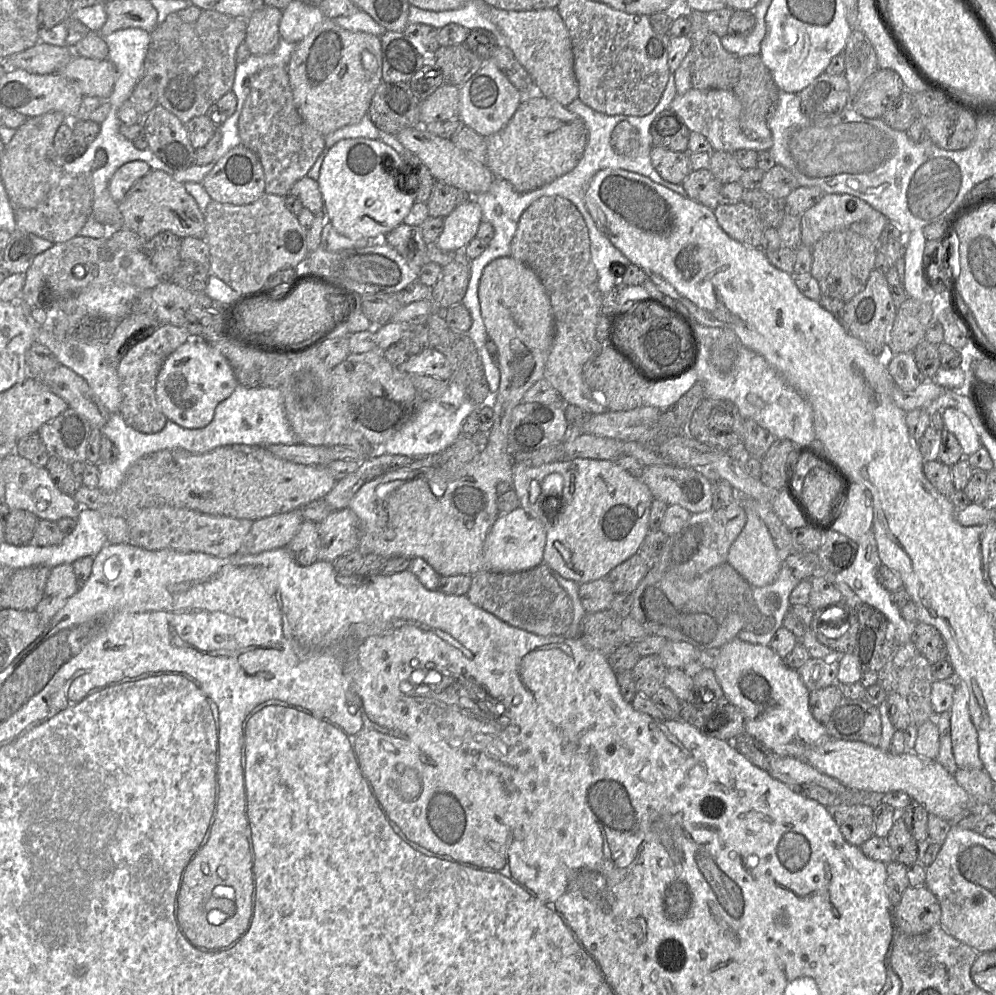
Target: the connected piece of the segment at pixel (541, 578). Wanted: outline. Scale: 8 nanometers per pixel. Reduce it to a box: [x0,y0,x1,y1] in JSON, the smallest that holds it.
[466,563,573,636]

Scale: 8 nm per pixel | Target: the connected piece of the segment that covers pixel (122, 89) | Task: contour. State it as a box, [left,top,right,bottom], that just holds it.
[103,28,150,111]

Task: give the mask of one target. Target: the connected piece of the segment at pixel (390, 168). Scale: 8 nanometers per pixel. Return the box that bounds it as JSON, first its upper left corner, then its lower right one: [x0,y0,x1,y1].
[318,138,416,241]

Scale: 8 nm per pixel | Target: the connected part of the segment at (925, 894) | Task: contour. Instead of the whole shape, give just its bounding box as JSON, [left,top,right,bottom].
[894,886,941,935]

